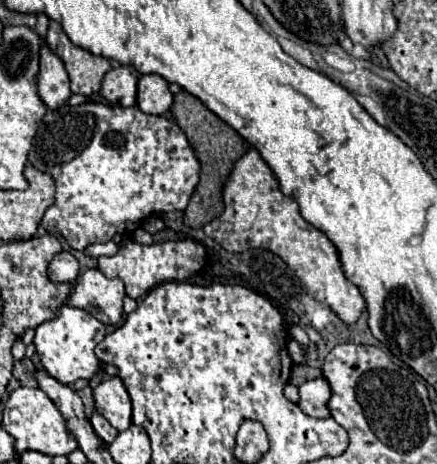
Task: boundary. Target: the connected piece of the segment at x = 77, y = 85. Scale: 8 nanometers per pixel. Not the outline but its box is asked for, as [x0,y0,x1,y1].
[46,22,112,96]

